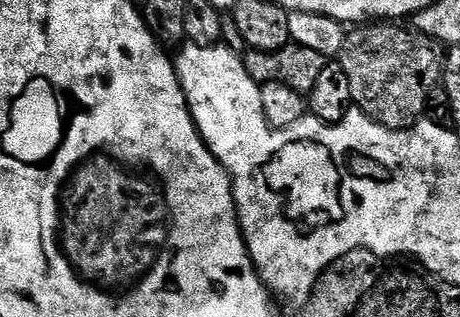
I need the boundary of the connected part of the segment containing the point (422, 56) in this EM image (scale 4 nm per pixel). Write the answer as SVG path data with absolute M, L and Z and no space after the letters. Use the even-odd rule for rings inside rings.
M406 25L355 26L336 57L348 77L353 106L393 131L412 127L427 114L430 95L442 81L444 58L435 40L402 26Z

